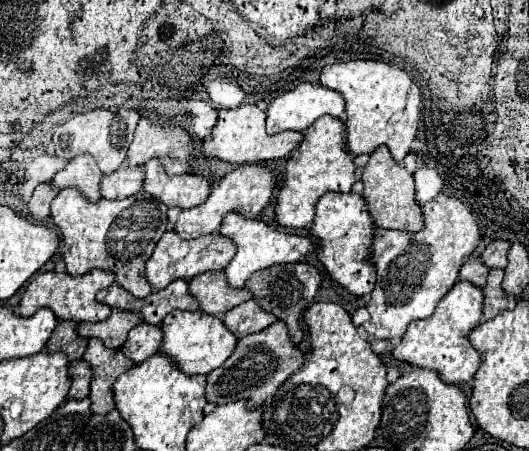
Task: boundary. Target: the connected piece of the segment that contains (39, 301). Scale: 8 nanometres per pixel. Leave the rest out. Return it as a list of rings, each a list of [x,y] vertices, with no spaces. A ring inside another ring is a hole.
[[[46,271],[38,273],[26,287],[20,301],[20,315],[30,317],[40,307],[50,307],[58,319],[74,319],[80,321],[104,321],[112,313],[112,307],[104,307],[104,303],[96,303],[96,293],[114,283],[112,271],[88,271],[88,275],[68,275],[66,271]]]

